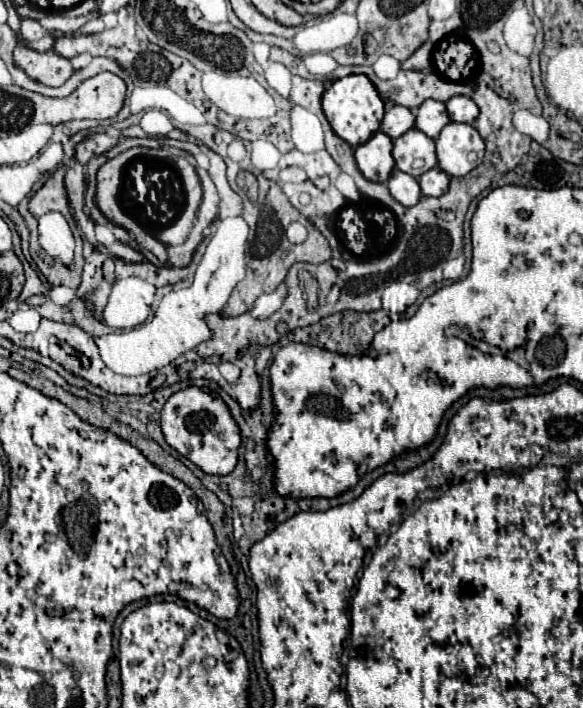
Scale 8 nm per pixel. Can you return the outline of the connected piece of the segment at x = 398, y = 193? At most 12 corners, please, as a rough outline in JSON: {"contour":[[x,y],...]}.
{"contour":[[391,171],[387,187],[403,207],[421,199],[417,179]]}

